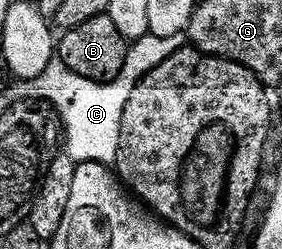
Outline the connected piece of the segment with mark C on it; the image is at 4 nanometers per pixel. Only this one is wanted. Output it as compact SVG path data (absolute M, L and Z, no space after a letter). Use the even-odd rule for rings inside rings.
M147 34L141 40L132 42L122 72L110 83L93 82L81 77L67 69L58 59L52 60L42 75L34 79L31 83L35 93L33 95L38 100L49 102L58 111L65 134L66 154L74 159L76 164L114 164L117 151L120 150L121 121L133 87L153 67L159 66L169 55L175 54L182 47L183 41L180 36L161 38Z

